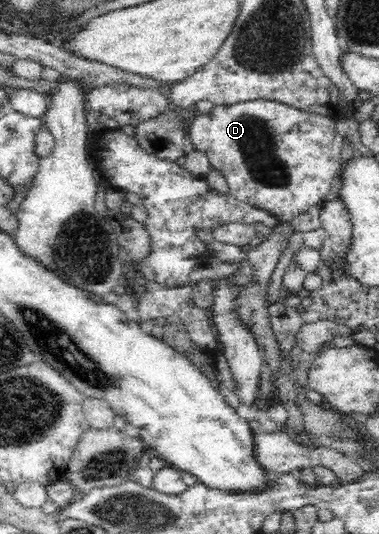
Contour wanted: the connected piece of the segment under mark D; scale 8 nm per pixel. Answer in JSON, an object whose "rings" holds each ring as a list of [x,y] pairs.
{"rings":[[[250,100],[229,106],[215,105],[208,114],[191,110],[193,120],[189,126],[189,148],[208,156],[211,166],[223,173],[229,187],[228,194],[241,202],[252,204],[271,213],[281,221],[291,222],[306,213],[331,190],[331,182],[342,166],[343,137],[335,127],[336,120],[323,114],[303,112],[291,104],[275,100]]]}

